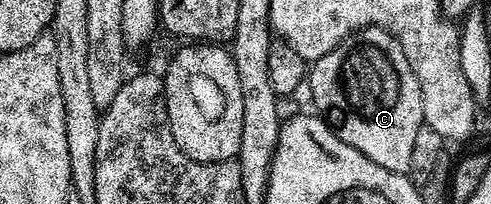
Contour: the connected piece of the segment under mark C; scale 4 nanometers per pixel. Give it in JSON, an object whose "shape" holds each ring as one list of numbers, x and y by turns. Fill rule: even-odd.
{"shape":[[378,26,358,30,318,62,312,63,307,79,311,84,312,105,316,113,328,122,343,144,351,144,351,148,363,152,363,156,391,172,405,174,408,171,415,132,419,132,425,121,423,96,419,92,419,80,415,80,415,72,411,72,411,64,407,64,407,56,403,56,403,48,399,48,399,40,395,40,395,36]]}

